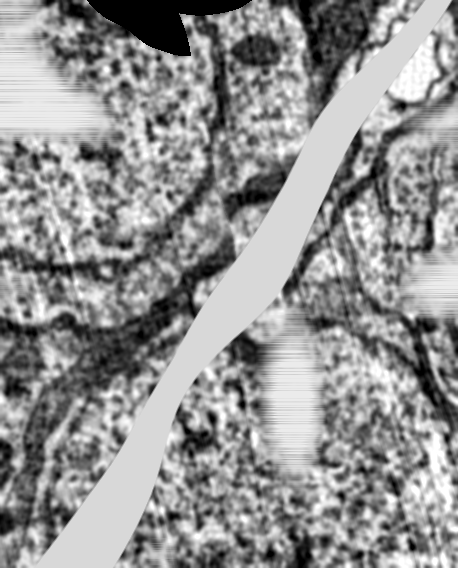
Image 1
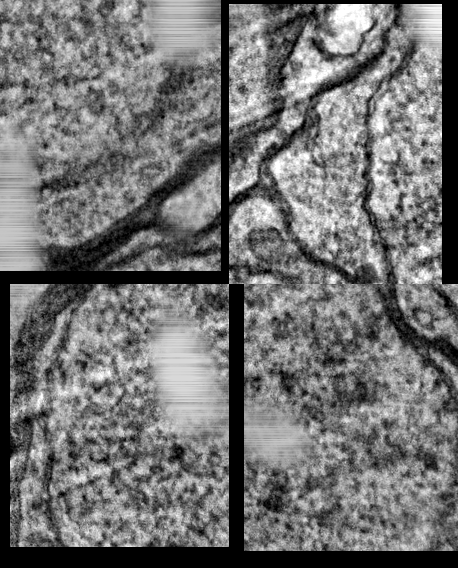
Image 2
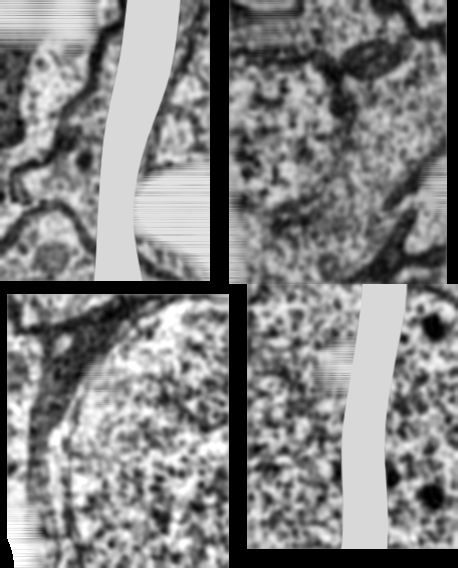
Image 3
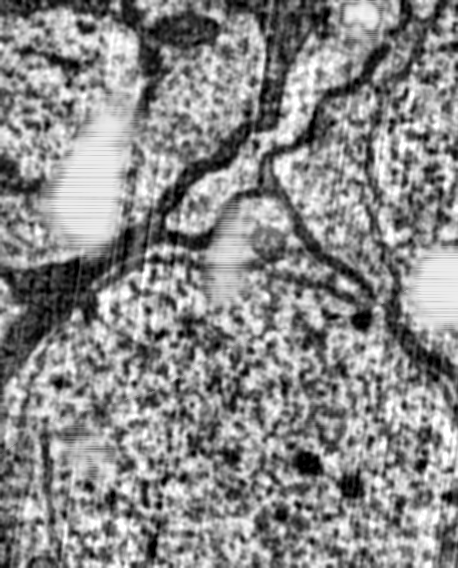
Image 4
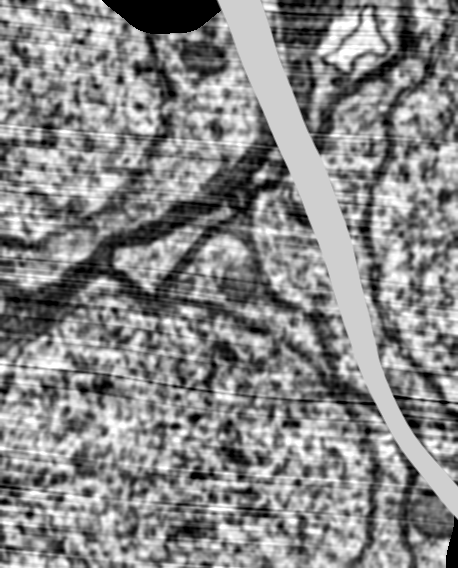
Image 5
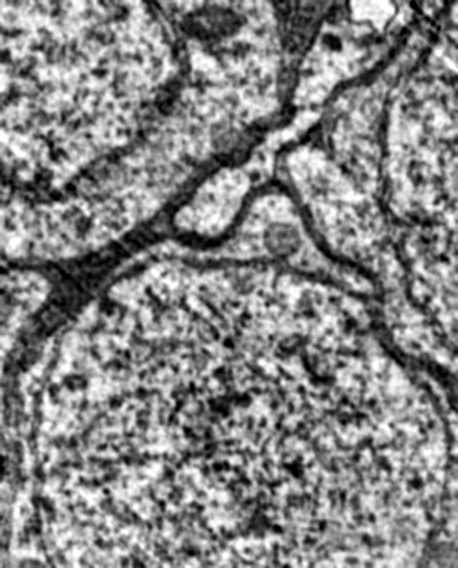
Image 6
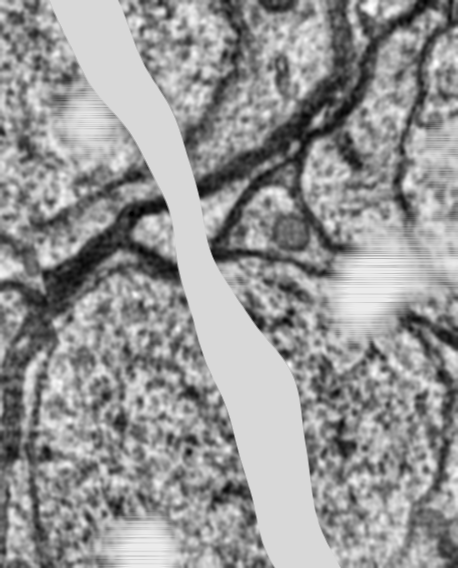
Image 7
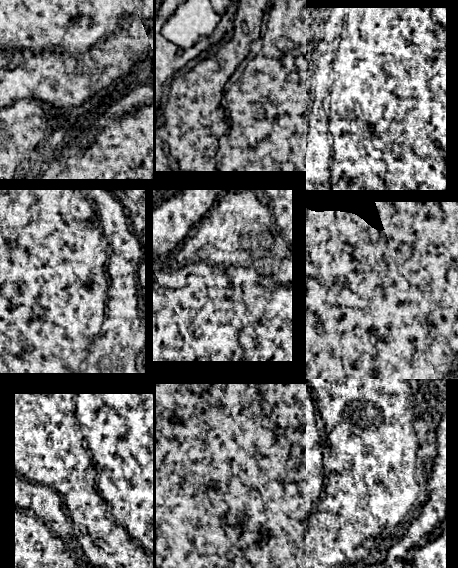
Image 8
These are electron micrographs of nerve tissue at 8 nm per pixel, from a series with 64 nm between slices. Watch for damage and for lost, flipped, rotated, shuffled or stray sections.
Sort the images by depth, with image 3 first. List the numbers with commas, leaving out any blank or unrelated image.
3, 4, 6, 2, 1, 8, 5, 7

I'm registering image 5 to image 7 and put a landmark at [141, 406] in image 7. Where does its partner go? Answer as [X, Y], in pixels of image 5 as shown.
[103, 440]

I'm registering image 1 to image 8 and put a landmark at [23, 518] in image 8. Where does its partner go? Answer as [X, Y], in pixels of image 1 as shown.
[380, 354]

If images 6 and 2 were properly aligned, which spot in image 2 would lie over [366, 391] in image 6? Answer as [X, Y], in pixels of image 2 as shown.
[380, 373]

